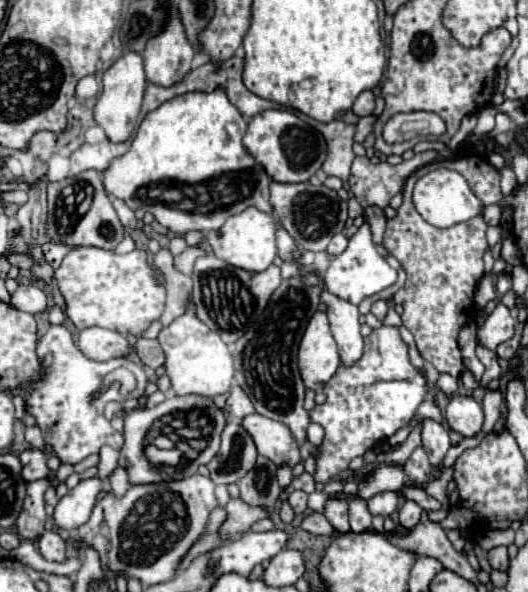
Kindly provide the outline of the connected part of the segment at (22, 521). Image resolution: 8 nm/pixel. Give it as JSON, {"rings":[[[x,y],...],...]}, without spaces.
{"rings":[[[35,480],[27,484],[27,496],[23,504],[23,512],[17,520],[17,532],[25,540],[37,538],[45,530],[45,490],[49,488],[49,480]]]}

